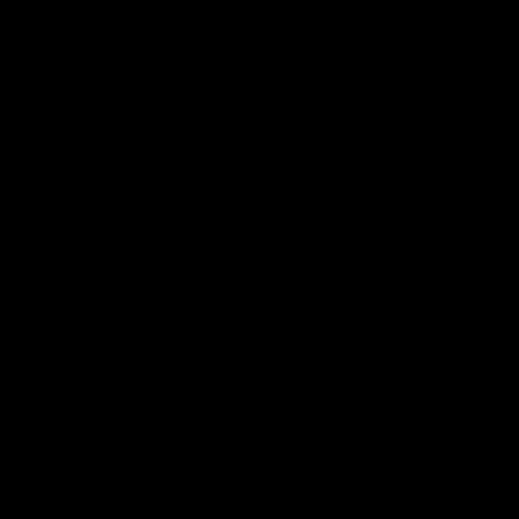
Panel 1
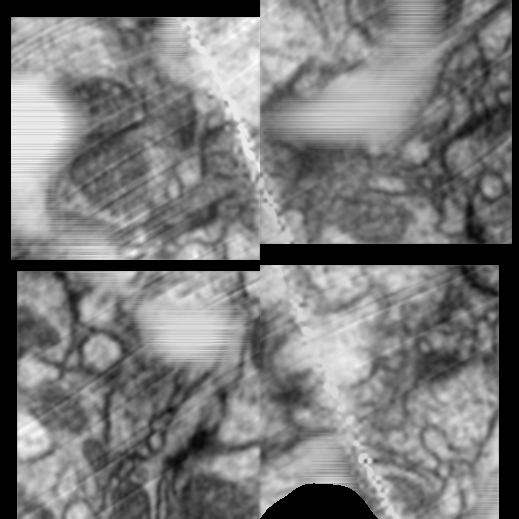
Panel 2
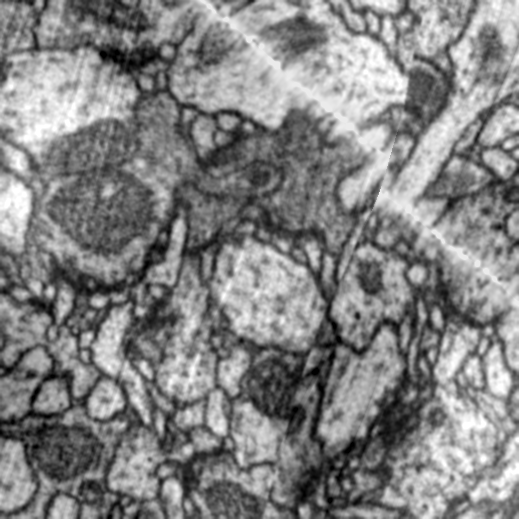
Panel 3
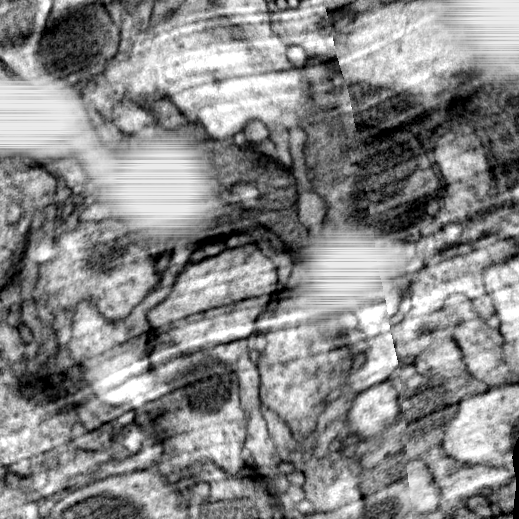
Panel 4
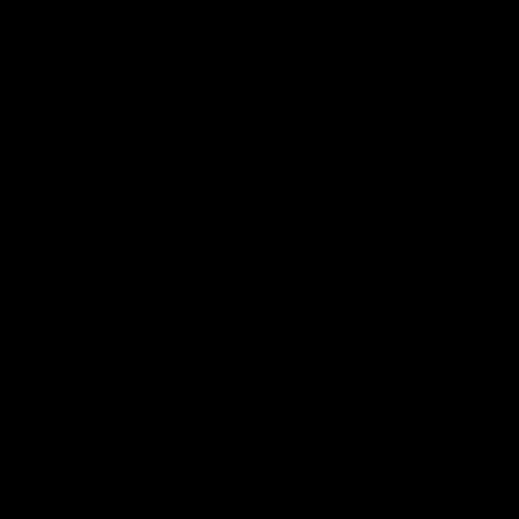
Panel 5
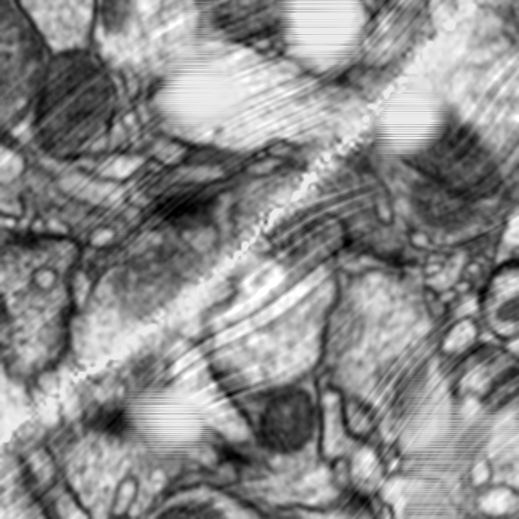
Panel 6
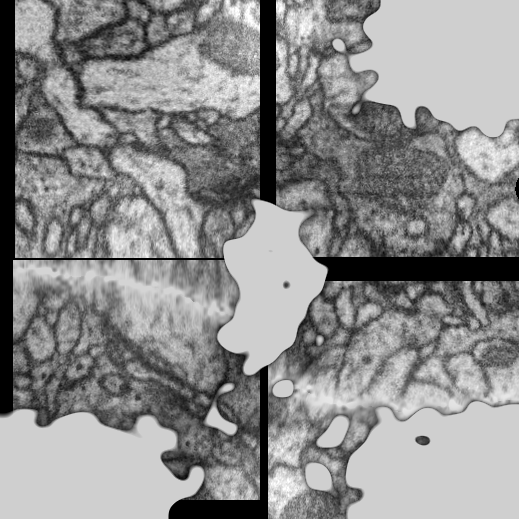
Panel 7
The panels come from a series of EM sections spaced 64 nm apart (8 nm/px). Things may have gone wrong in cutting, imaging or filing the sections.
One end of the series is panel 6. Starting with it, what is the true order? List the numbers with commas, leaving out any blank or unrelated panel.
6, 2, 4, 3, 7

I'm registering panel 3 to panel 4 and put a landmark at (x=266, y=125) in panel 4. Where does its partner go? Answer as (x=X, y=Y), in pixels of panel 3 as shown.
(x=215, y=118)

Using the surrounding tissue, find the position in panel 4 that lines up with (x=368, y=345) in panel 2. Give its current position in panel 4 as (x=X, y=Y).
(x=92, y=366)

